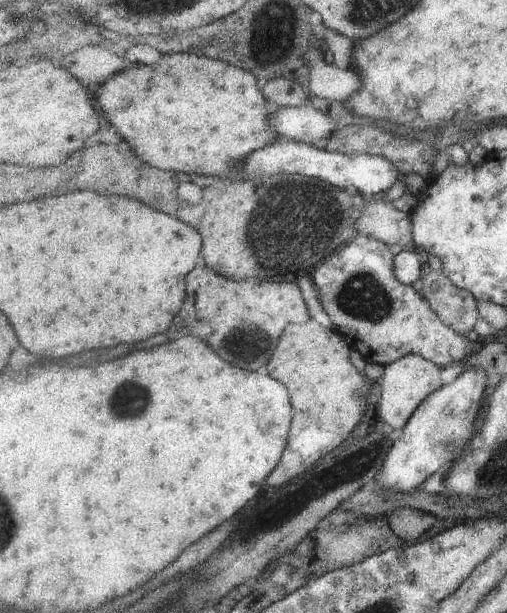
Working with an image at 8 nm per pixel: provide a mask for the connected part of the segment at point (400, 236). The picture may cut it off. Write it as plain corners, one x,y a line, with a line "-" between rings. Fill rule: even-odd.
367,199
369,203
358,219
359,233
375,236
388,246
398,244
413,248
415,245
410,212
397,210
391,203
382,202
381,199

